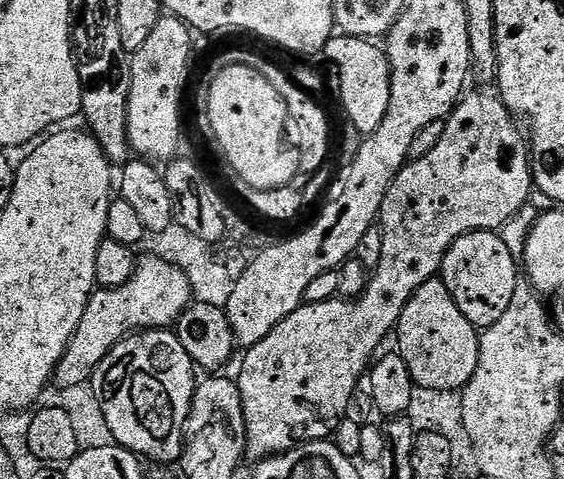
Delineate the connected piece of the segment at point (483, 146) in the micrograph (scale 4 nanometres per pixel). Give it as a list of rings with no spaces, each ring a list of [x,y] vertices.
[[[466,92],[461,100],[453,107],[453,112],[449,114],[445,121],[445,130],[439,139],[439,143],[435,143],[435,147],[431,147],[431,151],[427,151],[427,155],[412,158],[399,171],[399,175],[395,175],[395,179],[391,183],[391,187],[387,191],[387,195],[383,199],[383,207],[381,208],[381,216],[379,218],[379,228],[381,238],[383,239],[383,255],[379,259],[377,268],[372,270],[371,276],[365,290],[361,296],[356,299],[334,299],[332,301],[324,301],[323,303],[305,303],[301,308],[296,309],[287,319],[283,319],[276,327],[258,345],[248,346],[245,362],[241,365],[241,377],[236,378],[236,383],[241,389],[242,406],[245,408],[246,423],[246,447],[245,457],[256,463],[264,461],[266,457],[275,457],[279,453],[286,453],[289,449],[296,449],[299,445],[305,445],[308,441],[323,441],[332,438],[334,435],[333,428],[340,423],[345,417],[345,412],[349,409],[349,404],[353,401],[353,392],[357,389],[357,384],[362,384],[363,378],[366,376],[367,370],[370,368],[371,362],[374,360],[377,348],[381,345],[381,340],[385,336],[392,334],[397,327],[397,320],[401,318],[401,313],[407,307],[407,303],[411,299],[411,295],[415,295],[415,291],[419,287],[423,287],[423,283],[434,280],[440,274],[441,264],[447,255],[447,251],[455,243],[455,239],[459,239],[465,233],[479,233],[482,231],[497,231],[502,225],[507,224],[509,220],[527,204],[530,204],[529,192],[534,192],[533,184],[533,163],[531,160],[531,146],[527,140],[526,134],[515,120],[509,108],[501,102],[500,96],[489,93],[472,93]]]

